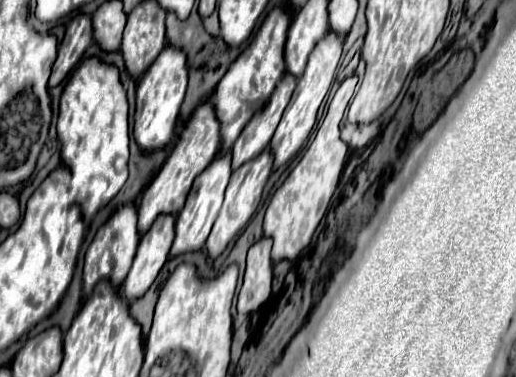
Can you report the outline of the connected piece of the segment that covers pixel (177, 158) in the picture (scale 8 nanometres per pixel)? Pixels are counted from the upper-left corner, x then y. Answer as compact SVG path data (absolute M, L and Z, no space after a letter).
M202 101L194 109L194 113L188 119L186 127L182 129L182 133L180 133L170 157L162 165L160 173L152 179L148 189L142 193L140 203L138 203L138 229L140 229L140 233L148 231L152 221L160 213L174 213L176 215L184 207L184 201L186 201L188 191L192 187L192 181L218 155L218 151L220 151L220 121L216 119L216 111L212 111L212 107L214 105L210 101Z

